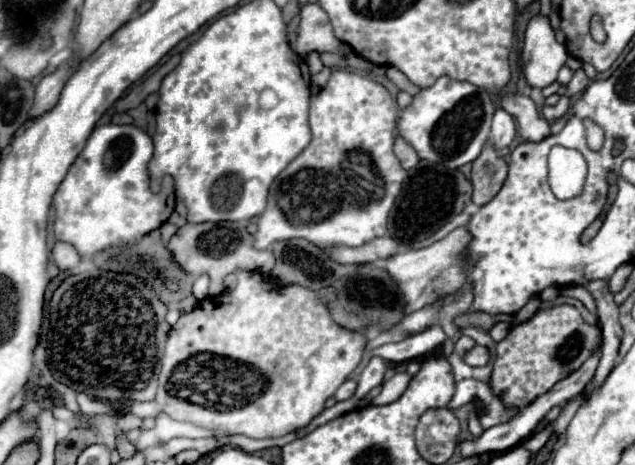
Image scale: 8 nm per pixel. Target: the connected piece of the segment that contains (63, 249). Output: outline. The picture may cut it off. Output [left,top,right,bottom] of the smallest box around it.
[51,241,81,269]

